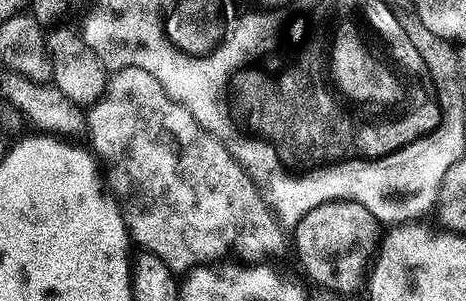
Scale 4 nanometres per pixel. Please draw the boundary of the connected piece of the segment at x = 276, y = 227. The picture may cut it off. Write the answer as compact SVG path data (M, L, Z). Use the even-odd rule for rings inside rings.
M124 67L112 72L105 80L105 92L96 103L88 108L84 130L87 135L89 133L90 144L88 143L88 146L103 168L104 182L121 209L121 216L125 222L126 229L129 230L130 240L136 246L138 243L141 246L140 250L144 254L153 255L159 261L163 261L163 265L167 265L167 269L171 269L174 273L189 273L194 268L216 264L213 263L216 259L221 259L224 255L229 254L238 255L241 259L249 259L245 261L257 265L262 261L269 261L272 255L279 254L284 249L285 243L287 247L287 235L283 230L282 224L277 216L269 210L265 199L261 195L261 190L256 187L251 177L241 167L239 161L227 151L223 141L219 141L211 133L207 133L207 129L203 129L199 125L199 121L195 121L195 117L191 117L191 113L187 113L187 109L181 103L177 103L167 94L163 89L163 85L159 85L159 81L155 81L155 77L151 77L151 73L143 73L143 69L138 67Z

